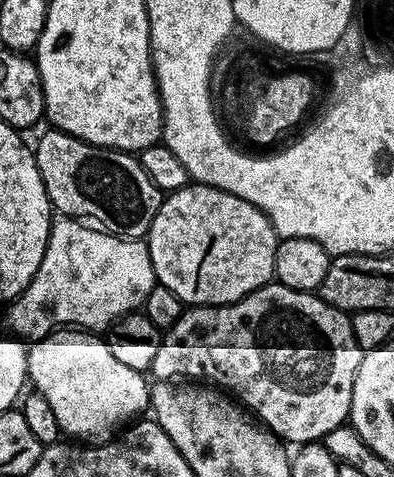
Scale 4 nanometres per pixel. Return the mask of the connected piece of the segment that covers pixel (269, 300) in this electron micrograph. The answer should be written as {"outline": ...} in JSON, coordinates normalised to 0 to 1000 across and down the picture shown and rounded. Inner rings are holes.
{"outline":[[[688,591],[594,637],[475,644],[462,665],[419,690],[378,786],[393,788],[388,795],[401,801],[510,792],[602,832],[708,922],[764,935],[815,925],[843,901],[881,887],[893,809],[921,744],[924,734],[893,700],[881,656],[827,637],[797,612],[754,612]]]}

